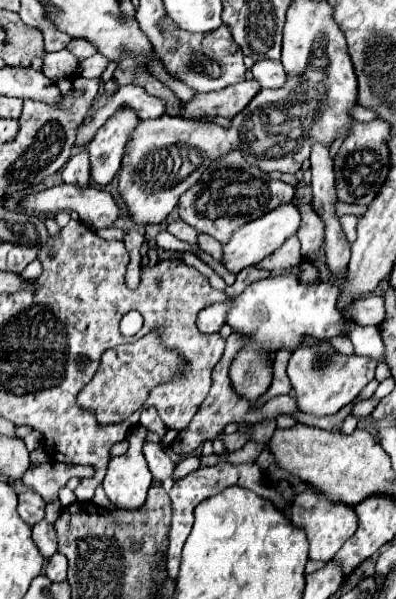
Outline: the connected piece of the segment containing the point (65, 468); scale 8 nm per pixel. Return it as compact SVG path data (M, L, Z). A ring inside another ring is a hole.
M45 461L39 465L31 465L25 475L21 477L21 481L37 491L45 501L53 501L57 499L57 493L61 487L65 487L65 483L71 477L89 477L93 475L93 469L85 469L85 467L77 467L77 465L65 465L59 461Z

